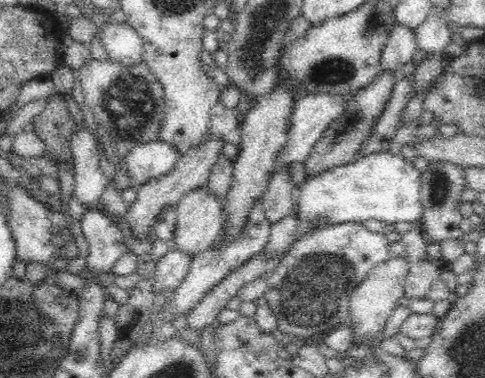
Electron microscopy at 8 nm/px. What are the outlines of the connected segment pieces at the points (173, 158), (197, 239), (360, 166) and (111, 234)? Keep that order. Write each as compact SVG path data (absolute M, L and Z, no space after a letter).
M164 141L138 145L125 156L124 168L131 174L131 186L139 187L148 181L167 175L176 168L181 153Z
M207 186L186 193L177 202L175 213L177 216L176 228L170 243L177 250L184 252L189 258L193 259L207 252L220 240L223 232L224 218L220 213L218 197L212 195Z
M389 150L370 152L358 156L351 163L332 167L316 176L307 176L301 186L296 186L298 198L292 203L299 228L318 228L360 224L366 220L386 222L391 228L396 222L412 222L418 226L422 218L421 172L411 161L394 156Z
M102 209L86 211L80 227L90 245L88 271L96 273L94 276L102 275L105 278L117 260L127 252L126 237L118 221Z

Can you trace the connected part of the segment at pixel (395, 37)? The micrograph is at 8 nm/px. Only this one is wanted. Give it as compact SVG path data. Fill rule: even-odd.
M392 24L381 53L382 72L400 73L404 64L410 65L416 52L415 31L403 24Z

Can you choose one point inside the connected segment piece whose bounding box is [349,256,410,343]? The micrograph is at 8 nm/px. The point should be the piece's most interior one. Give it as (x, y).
(372, 303)

